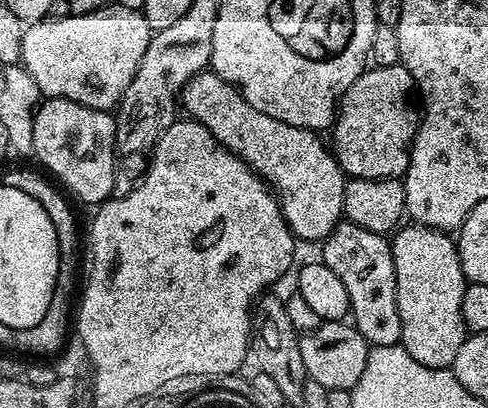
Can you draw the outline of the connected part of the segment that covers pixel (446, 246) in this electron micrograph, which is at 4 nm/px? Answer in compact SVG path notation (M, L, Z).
M413 222L407 225L407 228L399 227L393 233L390 245L396 266L396 302L400 326L403 328L401 346L408 350L408 354L412 354L412 358L416 358L416 362L420 362L420 366L450 368L468 335L462 313L464 290L468 281L460 266L458 246L447 233L439 232L437 228L423 228Z

